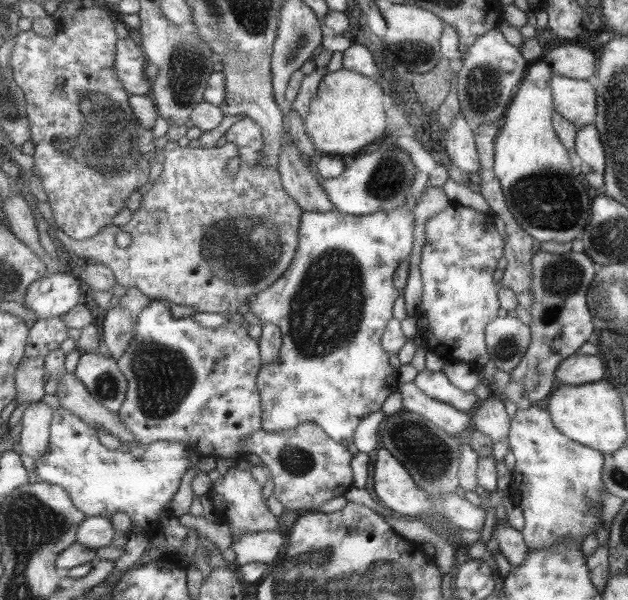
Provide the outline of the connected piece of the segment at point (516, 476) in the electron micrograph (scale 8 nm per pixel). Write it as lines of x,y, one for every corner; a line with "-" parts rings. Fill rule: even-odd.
535,403
528,409
517,409
511,418
509,439
510,450
516,463
512,474
512,486
508,490
511,504
520,508
524,515
524,528
521,531
528,549
542,549
556,544
558,540
572,540
582,547
584,538
602,523
602,498
609,493
603,485
602,473
605,455
591,447
566,437
556,429
547,409
-
597,507
597,512
592,508

